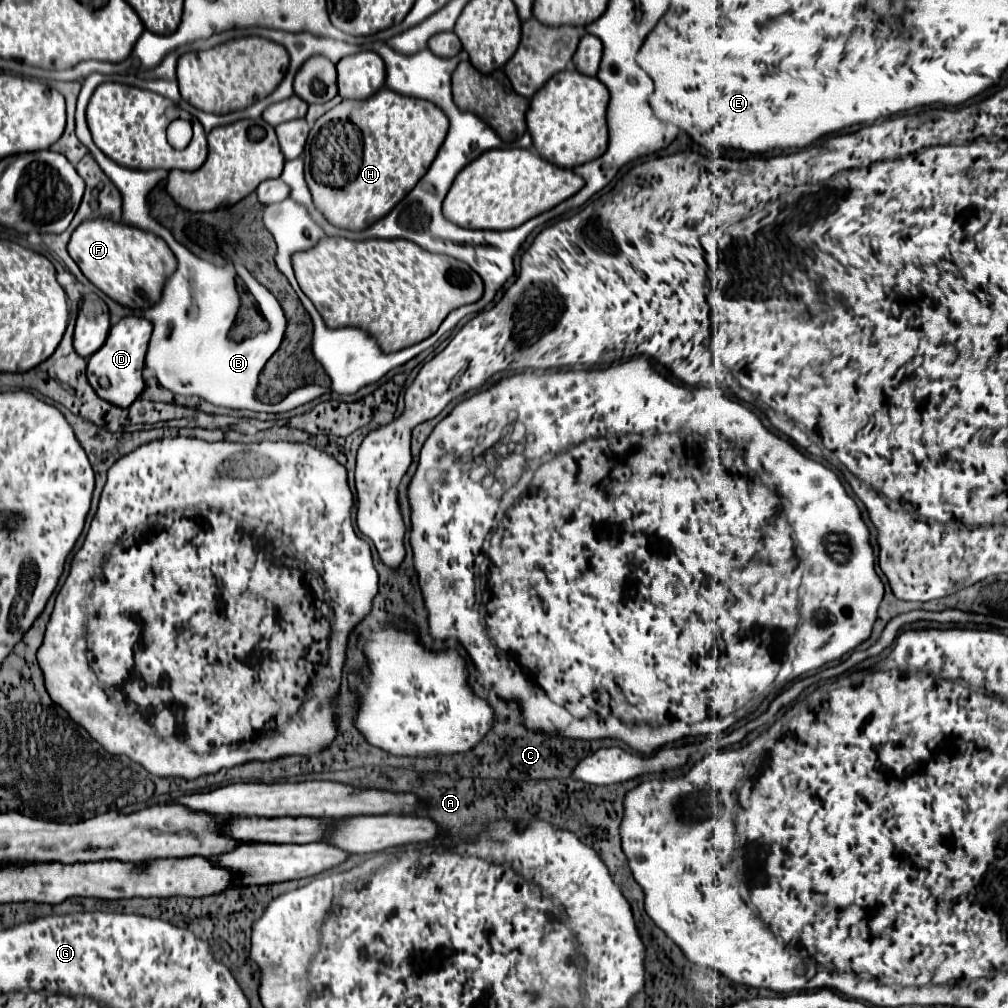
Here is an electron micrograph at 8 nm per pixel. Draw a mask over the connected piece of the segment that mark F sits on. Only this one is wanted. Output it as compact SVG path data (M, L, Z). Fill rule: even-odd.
M111 219L83 221L73 231L67 251L97 289L131 309L145 309L147 305L153 305L159 299L163 281L167 281L167 277L175 271L175 255L159 235L127 223L115 223Z

